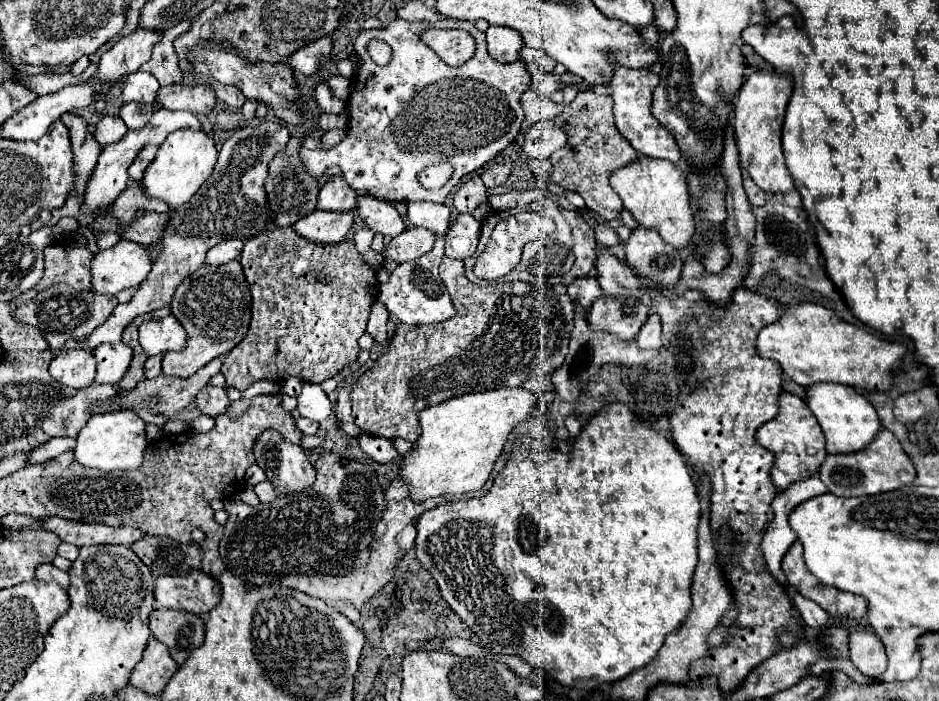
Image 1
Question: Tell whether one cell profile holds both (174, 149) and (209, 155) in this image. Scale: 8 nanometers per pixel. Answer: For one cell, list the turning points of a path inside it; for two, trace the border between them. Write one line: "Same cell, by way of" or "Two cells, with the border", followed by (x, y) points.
Same cell, by way of (192, 153)

